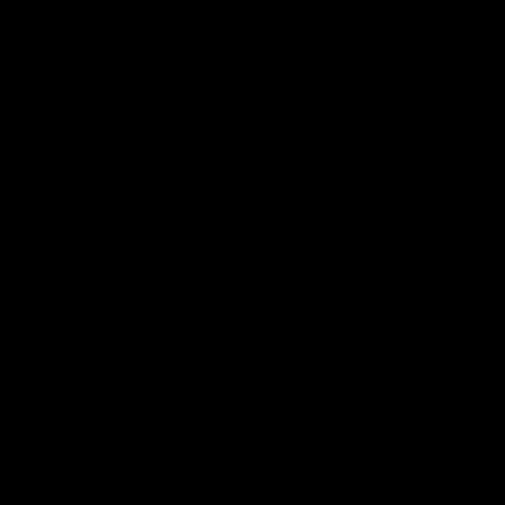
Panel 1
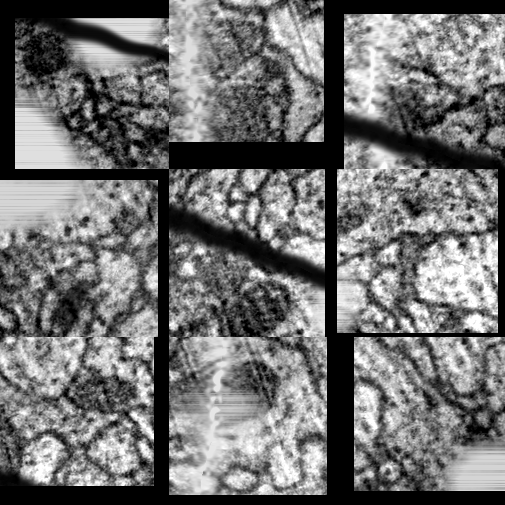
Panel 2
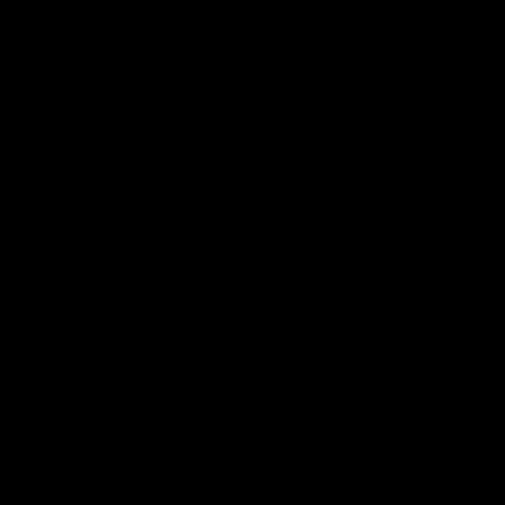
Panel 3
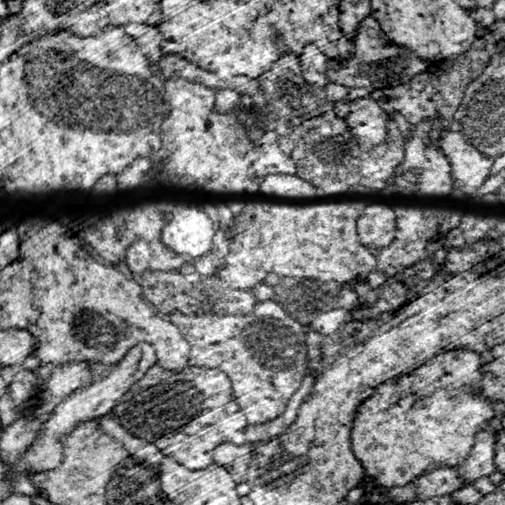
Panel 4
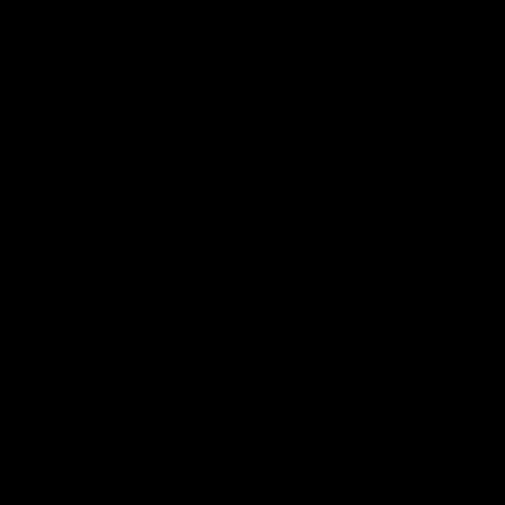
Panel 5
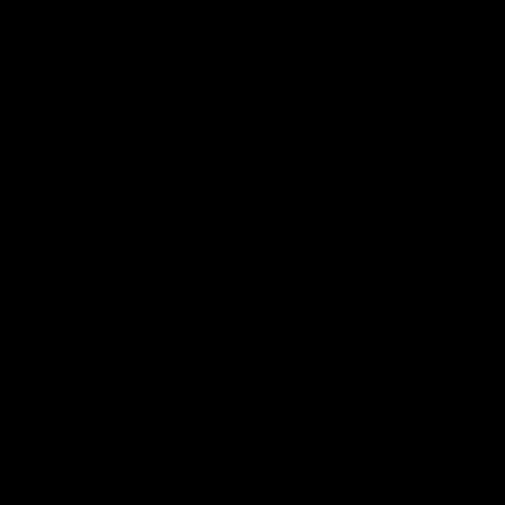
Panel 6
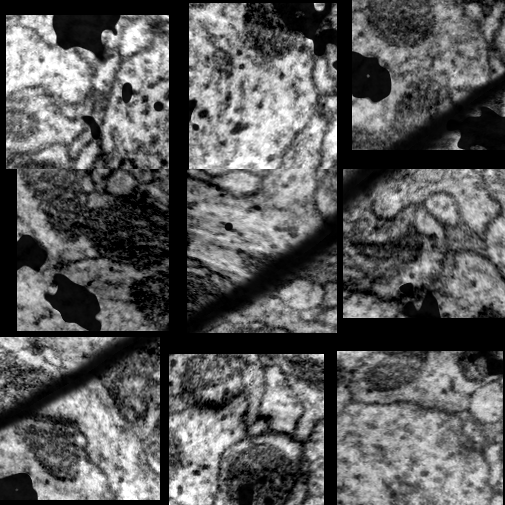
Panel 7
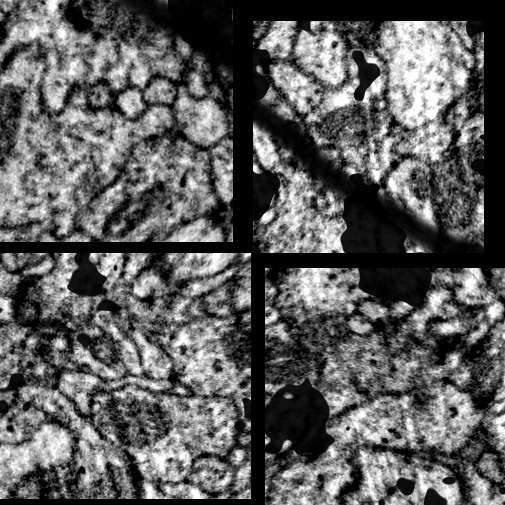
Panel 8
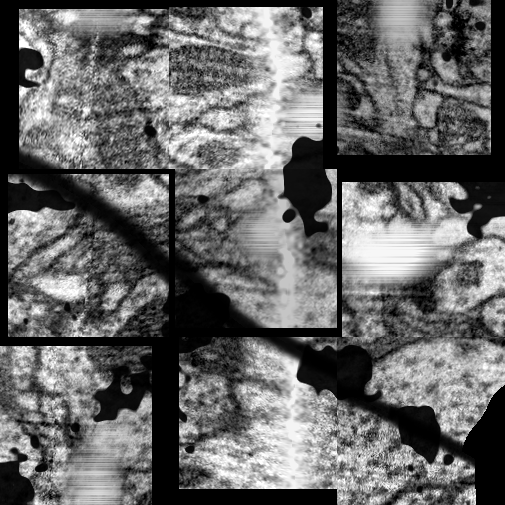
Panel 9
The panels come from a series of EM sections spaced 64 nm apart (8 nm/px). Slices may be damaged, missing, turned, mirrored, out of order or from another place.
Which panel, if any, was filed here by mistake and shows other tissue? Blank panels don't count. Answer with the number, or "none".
9

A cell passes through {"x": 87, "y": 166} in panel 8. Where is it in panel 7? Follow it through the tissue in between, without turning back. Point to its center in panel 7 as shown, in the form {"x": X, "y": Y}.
{"x": 413, "y": 178}

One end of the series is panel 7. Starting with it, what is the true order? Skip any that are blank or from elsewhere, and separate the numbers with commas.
7, 4, 2, 8

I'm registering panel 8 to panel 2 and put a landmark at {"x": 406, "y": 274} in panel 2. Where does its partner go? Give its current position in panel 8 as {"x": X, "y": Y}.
{"x": 477, "y": 494}

